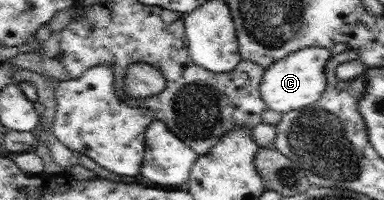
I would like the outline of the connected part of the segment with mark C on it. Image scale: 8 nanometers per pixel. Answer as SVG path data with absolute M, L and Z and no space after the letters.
M314 46L295 51L265 68L259 92L266 107L284 114L319 100L327 86L325 66L331 57L329 49Z

